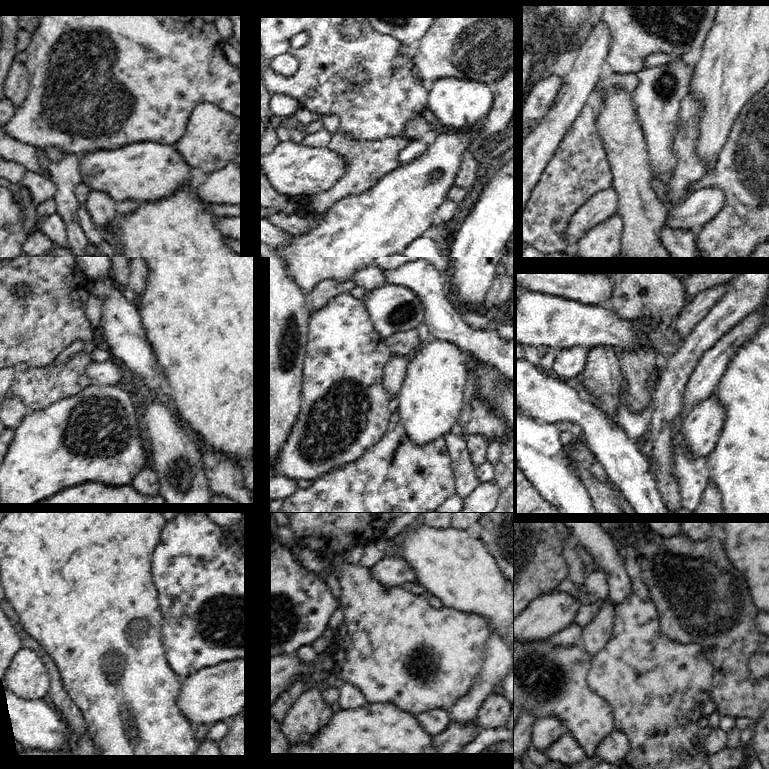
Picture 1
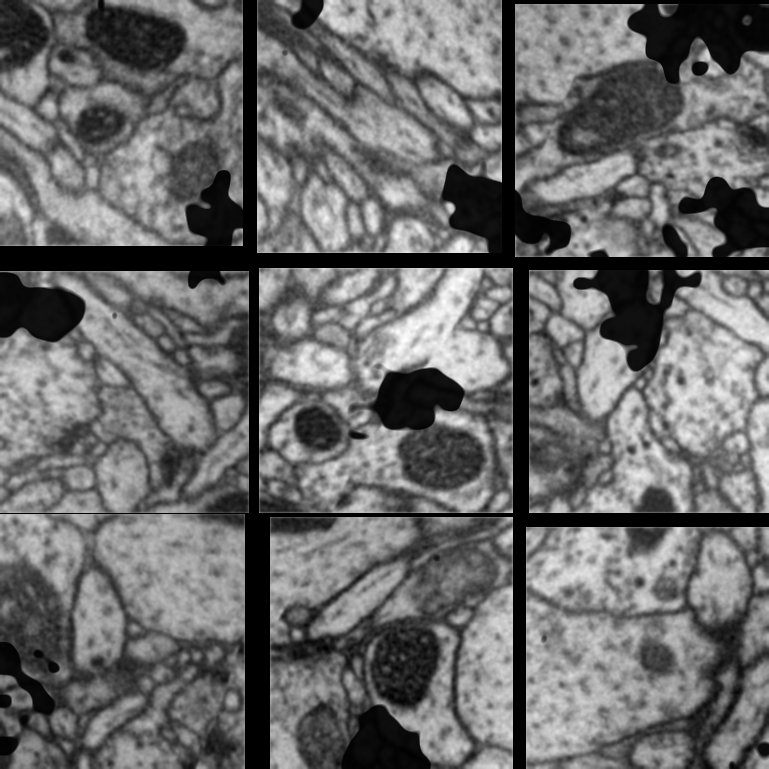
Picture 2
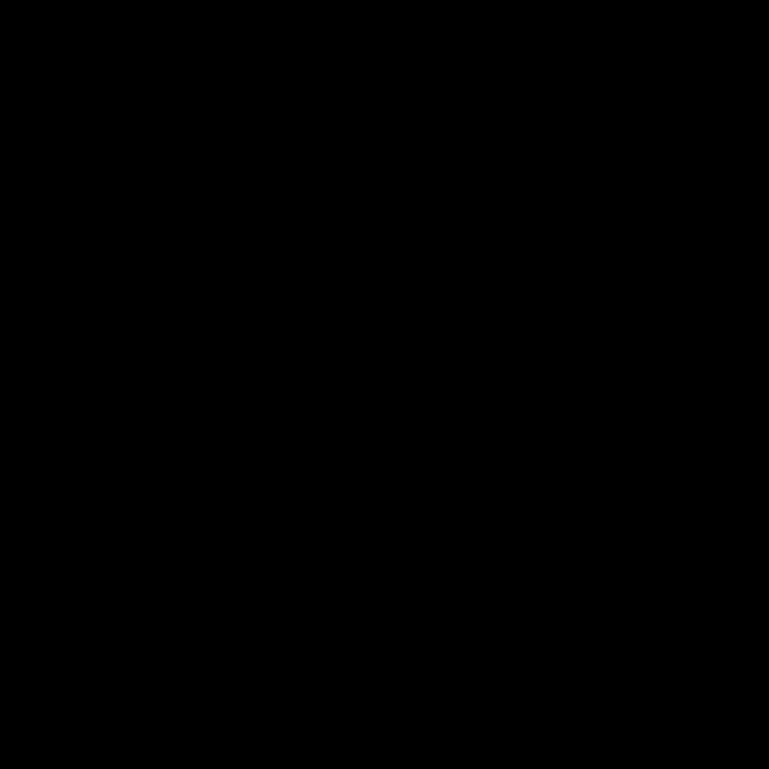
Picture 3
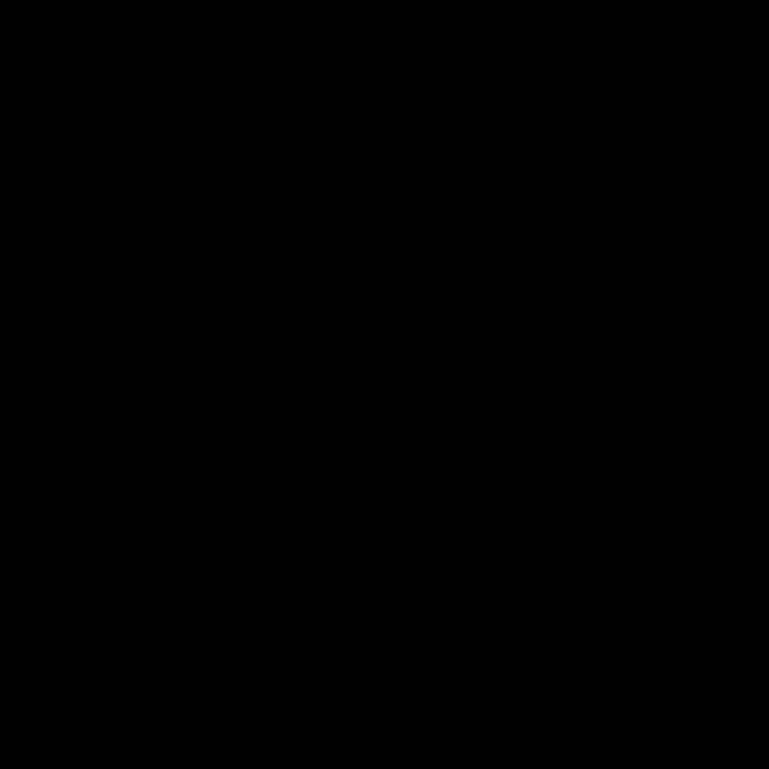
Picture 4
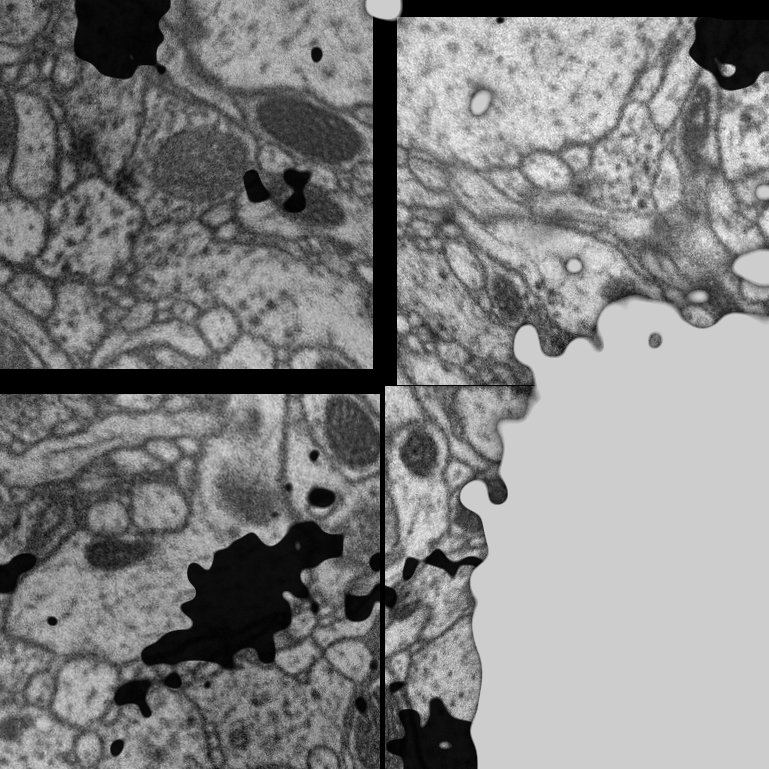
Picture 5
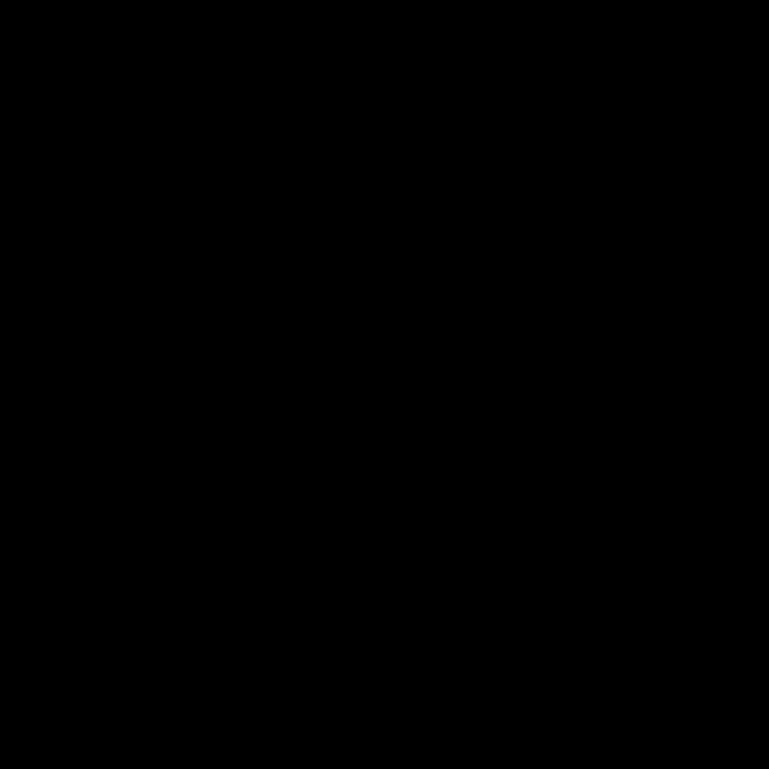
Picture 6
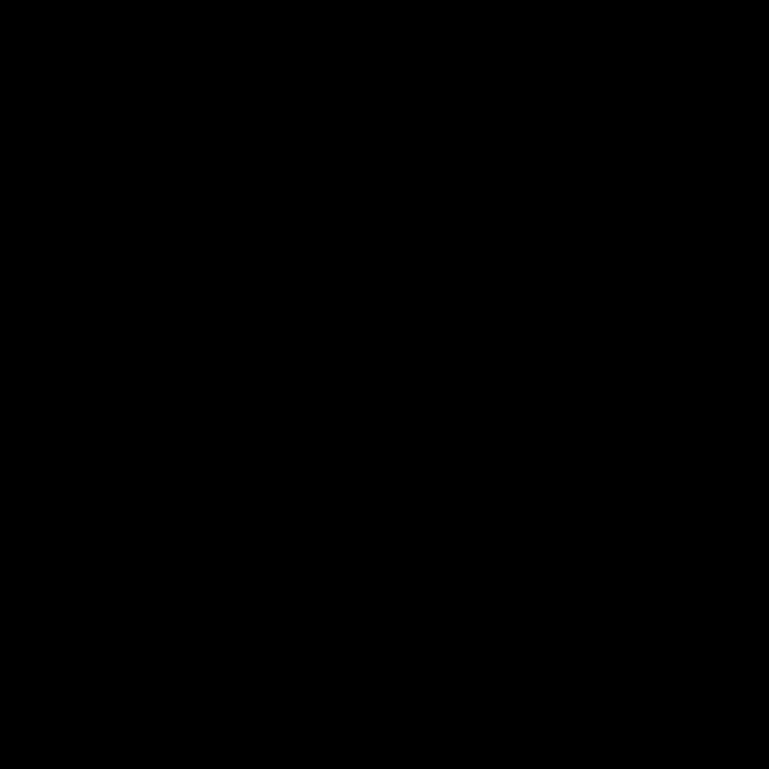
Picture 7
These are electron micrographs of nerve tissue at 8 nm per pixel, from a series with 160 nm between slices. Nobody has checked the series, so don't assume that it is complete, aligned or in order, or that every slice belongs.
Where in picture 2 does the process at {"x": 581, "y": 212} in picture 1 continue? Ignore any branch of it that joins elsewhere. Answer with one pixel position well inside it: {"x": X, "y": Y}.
{"x": 205, "y": 96}

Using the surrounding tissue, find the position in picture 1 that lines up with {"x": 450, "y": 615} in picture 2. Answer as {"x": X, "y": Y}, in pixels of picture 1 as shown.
{"x": 139, "y": 462}

